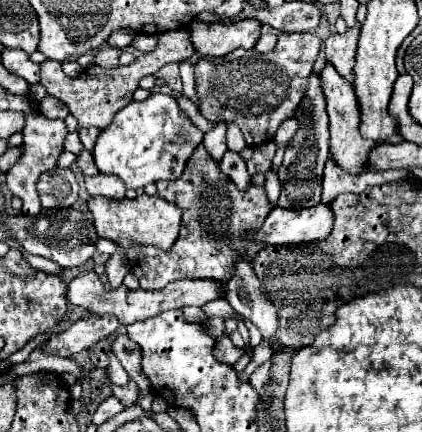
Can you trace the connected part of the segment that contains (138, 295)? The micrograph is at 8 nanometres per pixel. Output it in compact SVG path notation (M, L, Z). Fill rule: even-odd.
M93 271L77 275L69 283L69 289L67 289L67 299L69 299L71 305L83 307L83 309L87 309L91 313L99 313L99 315L113 313L113 315L117 315L119 323L123 323L123 325L145 321L145 319L155 317L155 315L159 315L163 311L169 311L169 309L183 309L187 305L203 307L205 303L209 303L209 301L213 301L213 299L217 299L221 295L223 295L223 287L219 283L215 283L215 281L201 281L201 279L173 281L173 283L169 283L161 291L145 291L145 289L133 289L131 291L125 285L121 285L119 289L113 289L113 291L111 289L105 291L100 277L97 277L97 273L93 273Z

